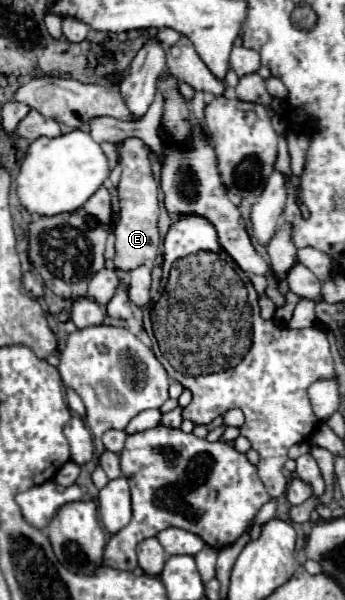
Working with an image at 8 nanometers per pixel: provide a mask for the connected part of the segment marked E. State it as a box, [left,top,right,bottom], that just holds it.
[114,138,160,272]

